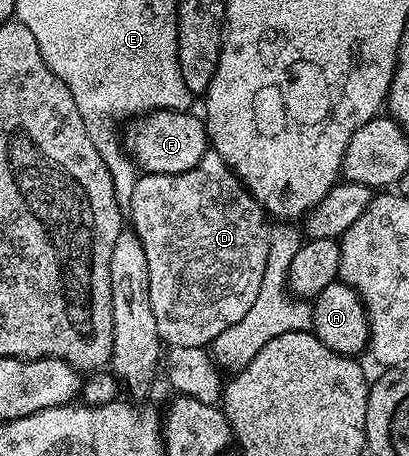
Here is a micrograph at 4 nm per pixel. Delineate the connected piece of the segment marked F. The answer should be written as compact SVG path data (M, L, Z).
M163 108L157 112L145 112L135 117L132 124L122 132L122 147L132 157L137 169L145 173L178 174L198 166L198 162L209 151L210 141L205 121L195 111L175 112Z

